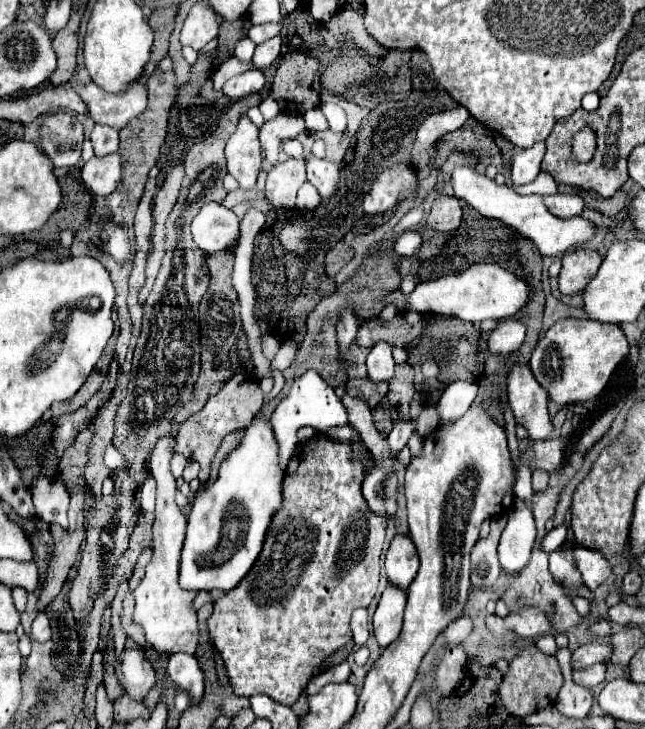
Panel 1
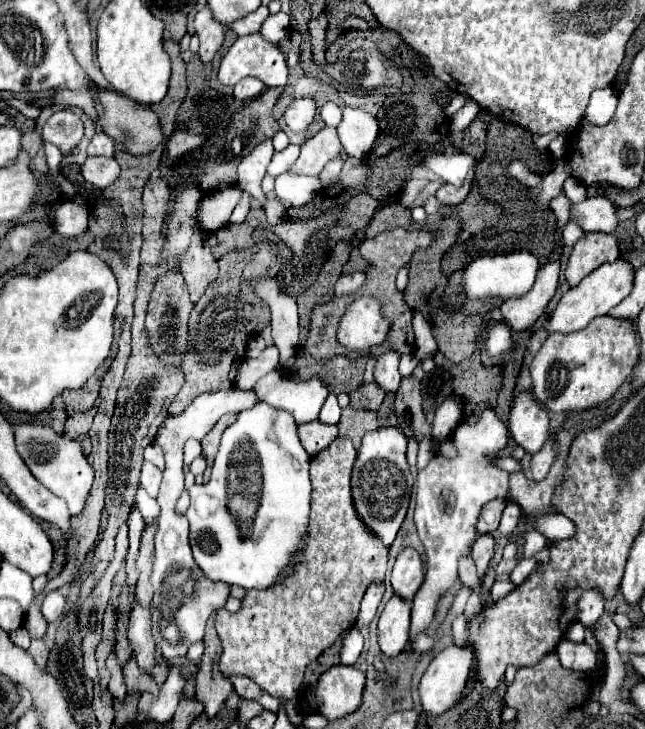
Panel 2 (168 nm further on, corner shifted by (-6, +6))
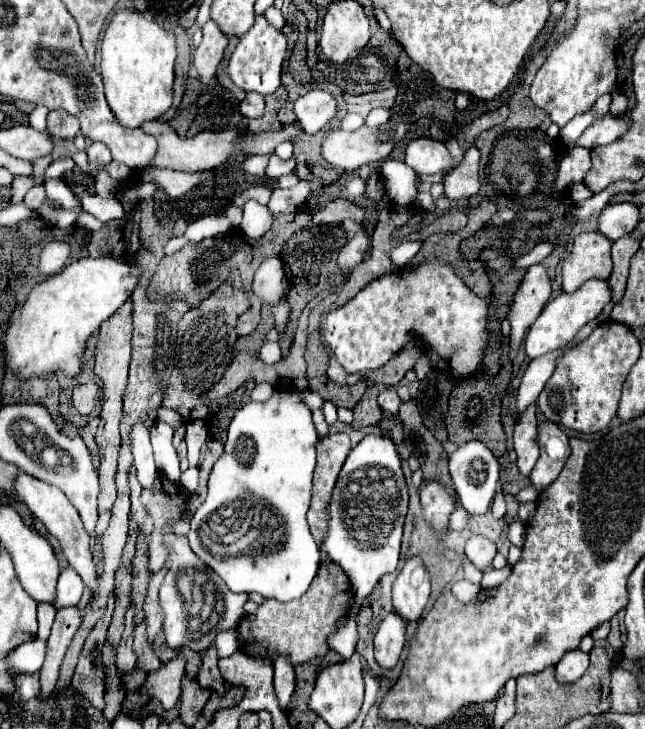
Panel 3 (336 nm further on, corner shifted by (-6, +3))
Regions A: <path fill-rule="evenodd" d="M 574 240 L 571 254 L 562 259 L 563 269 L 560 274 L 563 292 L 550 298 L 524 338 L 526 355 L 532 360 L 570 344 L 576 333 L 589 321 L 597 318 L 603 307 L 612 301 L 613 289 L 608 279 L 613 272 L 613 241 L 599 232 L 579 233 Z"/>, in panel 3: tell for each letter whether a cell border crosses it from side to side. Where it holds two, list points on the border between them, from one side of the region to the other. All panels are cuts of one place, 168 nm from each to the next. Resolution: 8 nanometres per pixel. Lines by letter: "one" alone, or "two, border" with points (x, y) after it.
A: two, border (607, 280), (594, 277), (583, 282), (572, 292), (563, 292)

